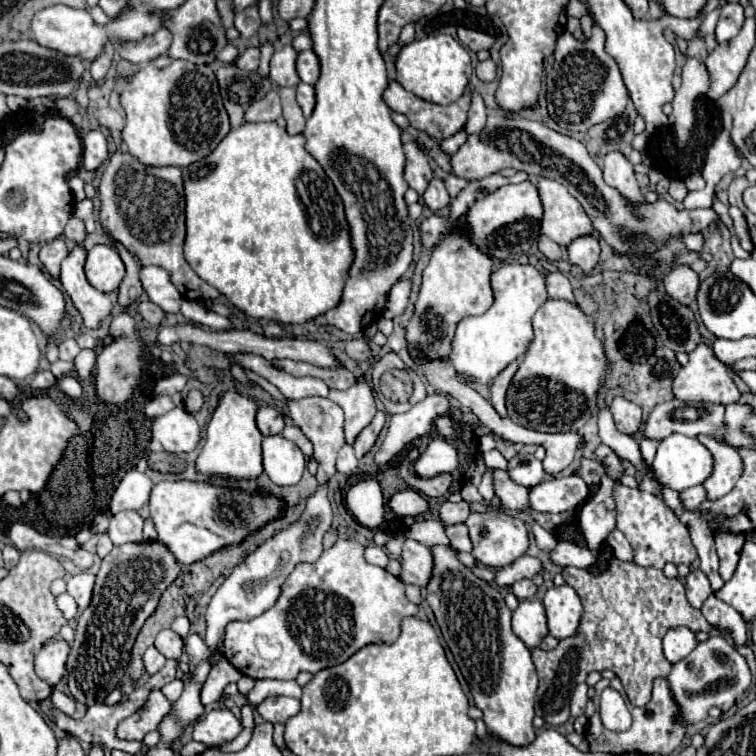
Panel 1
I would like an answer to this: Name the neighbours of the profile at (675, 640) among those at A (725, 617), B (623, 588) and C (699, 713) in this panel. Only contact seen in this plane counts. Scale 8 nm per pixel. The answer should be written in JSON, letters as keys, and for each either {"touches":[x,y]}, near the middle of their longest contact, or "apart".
{"A":"apart","B":{"touches":[665,634]},"C":{"touches":[686,655]}}

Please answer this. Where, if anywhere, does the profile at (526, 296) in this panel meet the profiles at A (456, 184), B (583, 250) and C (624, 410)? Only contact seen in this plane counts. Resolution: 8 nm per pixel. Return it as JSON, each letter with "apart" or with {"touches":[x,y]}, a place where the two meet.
{"A":"apart","B":"apart","C":"apart"}

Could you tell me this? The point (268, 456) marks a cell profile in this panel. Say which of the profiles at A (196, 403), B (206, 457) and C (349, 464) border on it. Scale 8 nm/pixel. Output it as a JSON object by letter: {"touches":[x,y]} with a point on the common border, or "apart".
{"A":"apart","B":{"touches":[261,454]},"C":"apart"}

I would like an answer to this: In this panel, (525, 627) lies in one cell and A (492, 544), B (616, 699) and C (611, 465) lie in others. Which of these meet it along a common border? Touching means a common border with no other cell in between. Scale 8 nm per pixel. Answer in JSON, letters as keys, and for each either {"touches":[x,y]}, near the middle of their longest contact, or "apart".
{"A":"apart","B":"apart","C":"apart"}

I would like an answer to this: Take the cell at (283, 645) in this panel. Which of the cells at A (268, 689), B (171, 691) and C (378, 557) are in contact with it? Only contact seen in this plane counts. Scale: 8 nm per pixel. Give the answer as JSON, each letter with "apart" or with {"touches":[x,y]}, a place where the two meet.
{"A":{"touches":[276,679]},"B":"apart","C":{"touches":[368,561]}}

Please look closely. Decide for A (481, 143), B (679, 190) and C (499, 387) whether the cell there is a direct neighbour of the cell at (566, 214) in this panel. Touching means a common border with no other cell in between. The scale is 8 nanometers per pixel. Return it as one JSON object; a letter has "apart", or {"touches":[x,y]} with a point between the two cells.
{"A":{"touches":[573,197]},"B":"apart","C":"apart"}

